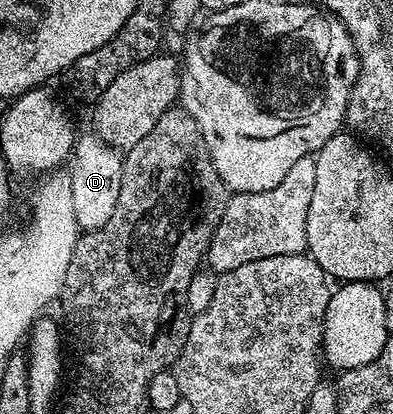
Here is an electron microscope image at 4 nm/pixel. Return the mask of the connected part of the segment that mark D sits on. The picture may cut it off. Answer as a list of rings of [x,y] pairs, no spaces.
[[[94,132],[80,133],[76,137],[75,148],[69,159],[69,188],[73,191],[73,216],[77,216],[80,231],[101,228],[101,224],[113,216],[117,196],[121,196],[123,160],[124,155],[120,151],[101,141]]]

